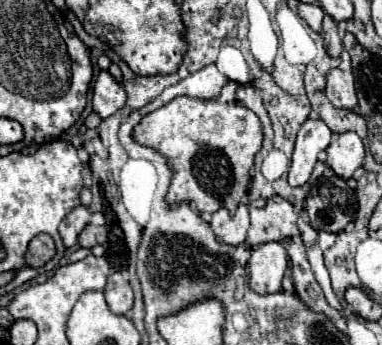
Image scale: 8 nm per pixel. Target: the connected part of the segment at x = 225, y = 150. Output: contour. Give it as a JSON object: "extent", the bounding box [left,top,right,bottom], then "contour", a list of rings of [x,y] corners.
{"extent":[133,96,263,214],"contour":[[[179,96],[143,116],[141,122],[133,128],[133,140],[141,146],[155,148],[167,158],[167,164],[173,170],[173,178],[167,190],[167,206],[179,206],[179,202],[195,202],[197,212],[213,214],[219,208],[227,208],[229,214],[235,214],[241,198],[247,194],[253,160],[255,154],[261,150],[263,128],[255,112],[251,112],[243,104],[221,104],[217,100]]]}

